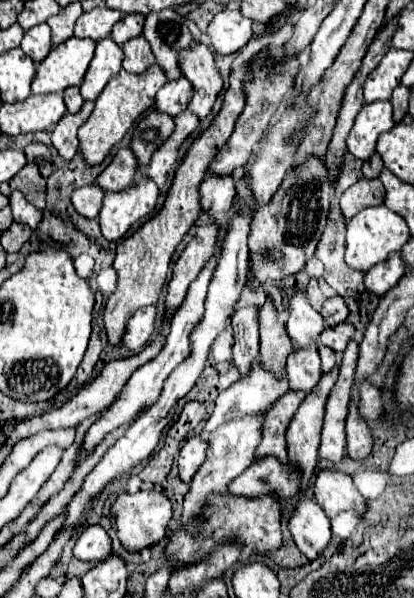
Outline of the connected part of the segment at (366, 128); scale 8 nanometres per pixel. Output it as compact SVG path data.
M389 102L365 104L357 114L355 124L347 136L347 150L359 160L369 160L375 152L379 134L389 132L393 126L395 122L391 118Z

